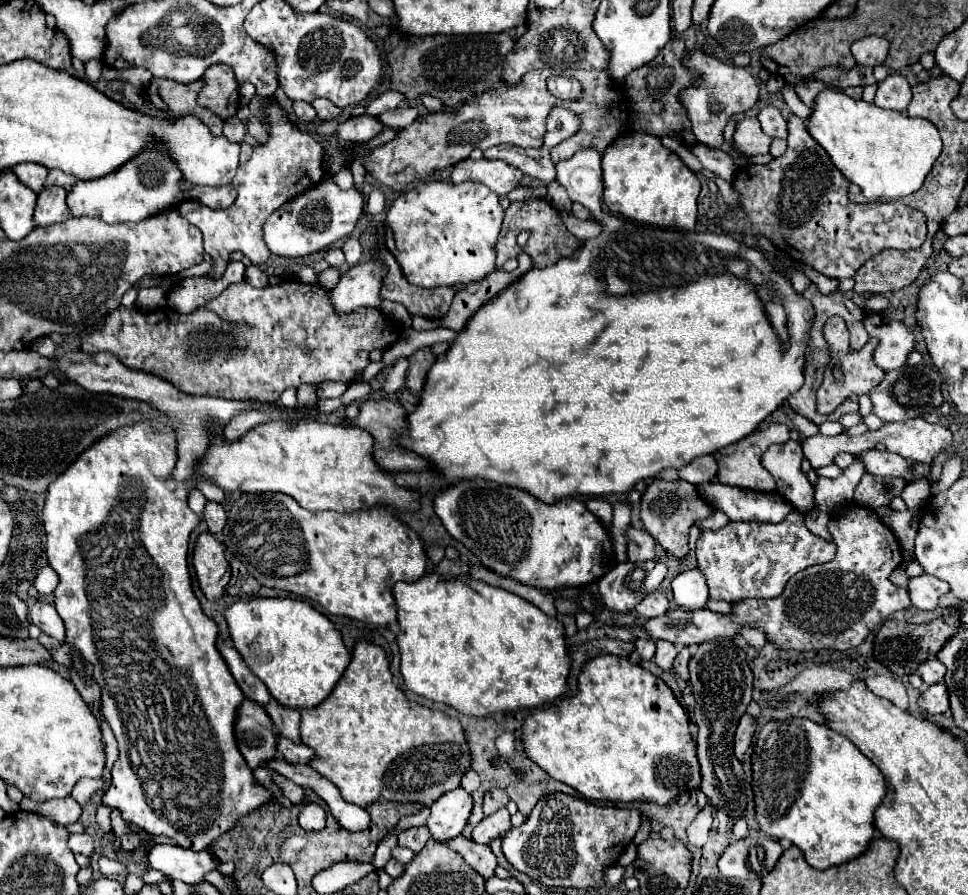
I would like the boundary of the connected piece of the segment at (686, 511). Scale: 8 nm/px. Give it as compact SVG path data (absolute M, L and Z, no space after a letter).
M656 478L644 492L642 500L640 500L640 520L646 528L646 532L674 558L682 560L686 558L686 554L690 552L688 548L688 530L694 522L704 520L708 516L712 516L714 508L700 496L698 488L686 480L662 480Z

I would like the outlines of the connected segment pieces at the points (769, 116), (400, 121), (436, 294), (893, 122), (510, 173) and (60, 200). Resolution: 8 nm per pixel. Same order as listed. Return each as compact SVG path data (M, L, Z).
M766 106L760 110L758 114L758 120L762 124L762 130L772 136L772 138L786 138L788 136L788 130L786 130L786 120L784 116L780 114L778 108L774 106Z
M400 106L400 108L394 108L394 110L382 112L378 118L380 118L386 126L406 128L406 126L410 126L410 124L418 118L418 108L412 108L412 106Z
M380 248L378 254L380 254L380 262L386 266L386 274L382 278L382 288L380 288L382 298L400 302L402 306L408 308L410 314L416 314L416 316L424 316L432 320L440 320L446 316L452 304L452 298L456 296L456 290L452 286L432 288L432 290L412 286L404 278L396 258L386 248Z
M826 88L816 96L808 132L828 152L832 164L846 180L858 184L870 202L896 200L920 190L942 152L940 134L930 120L890 112L870 102L854 100L834 88Z
M464 158L458 164L454 164L450 180L454 184L466 182L466 180L480 182L488 186L492 192L496 192L498 196L506 196L510 190L514 190L520 184L522 172L502 160Z
M62 186L44 188L38 194L38 204L36 204L36 212L34 212L36 226L50 226L50 224L58 224L58 222L64 222L70 218L66 194L68 192Z

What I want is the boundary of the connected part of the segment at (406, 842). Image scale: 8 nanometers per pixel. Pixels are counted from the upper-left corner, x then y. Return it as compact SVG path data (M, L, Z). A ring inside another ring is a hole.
M426 826L410 828L410 830L404 830L404 832L398 834L398 846L420 852L424 848L424 844L428 842L428 838L430 838L430 834L428 834Z

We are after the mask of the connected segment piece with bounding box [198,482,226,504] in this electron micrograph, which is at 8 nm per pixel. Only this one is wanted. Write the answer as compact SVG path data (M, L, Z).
M198 482L198 490L208 498L208 500L212 500L212 502L218 502L218 504L222 504L224 502L224 492L220 490L220 488L216 488L216 486L212 486L210 482Z

